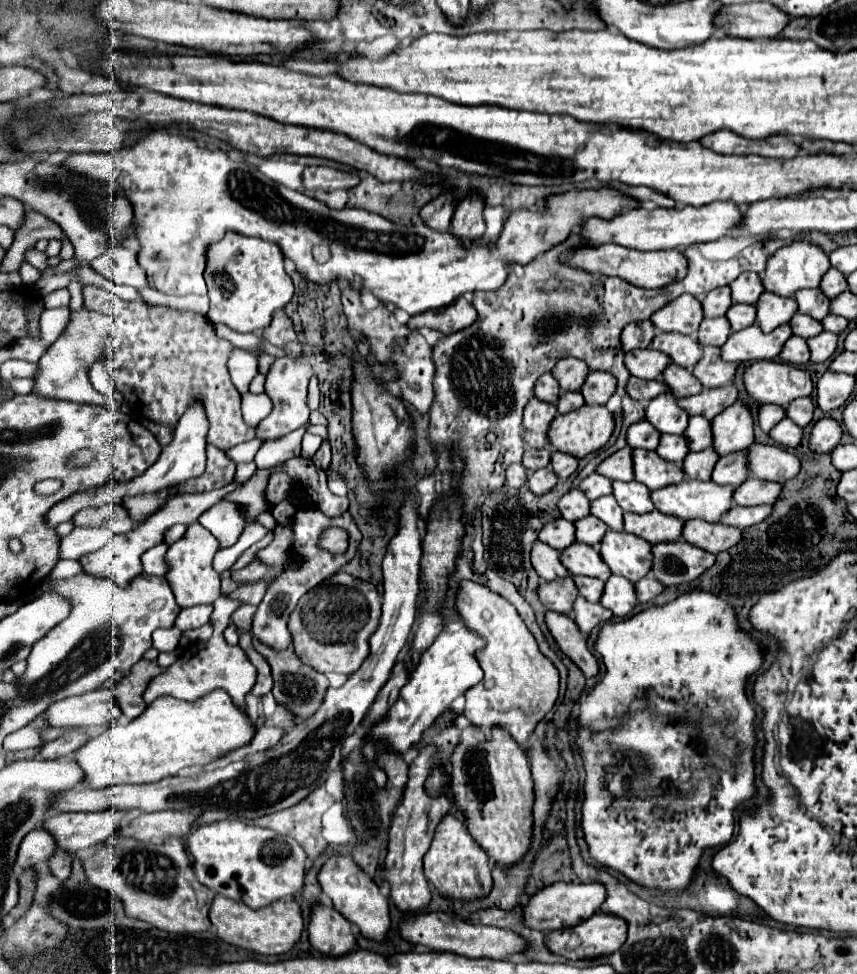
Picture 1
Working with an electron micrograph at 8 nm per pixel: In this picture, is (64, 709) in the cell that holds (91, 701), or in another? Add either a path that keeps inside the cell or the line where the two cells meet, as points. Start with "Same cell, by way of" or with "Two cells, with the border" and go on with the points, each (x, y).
Same cell, by way of (77, 704)

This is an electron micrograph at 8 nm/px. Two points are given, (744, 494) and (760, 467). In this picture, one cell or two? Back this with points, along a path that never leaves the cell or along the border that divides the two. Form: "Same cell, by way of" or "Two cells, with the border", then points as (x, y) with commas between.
Two cells, with the border (749, 477), (760, 479), (764, 482), (769, 483), (780, 483), (782, 485)

